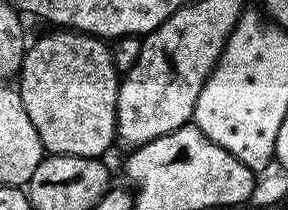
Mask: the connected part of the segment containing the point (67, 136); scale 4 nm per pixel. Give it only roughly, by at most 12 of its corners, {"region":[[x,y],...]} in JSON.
{"region":[[58,27],[31,44],[16,88],[47,154],[116,141],[111,46]]}

